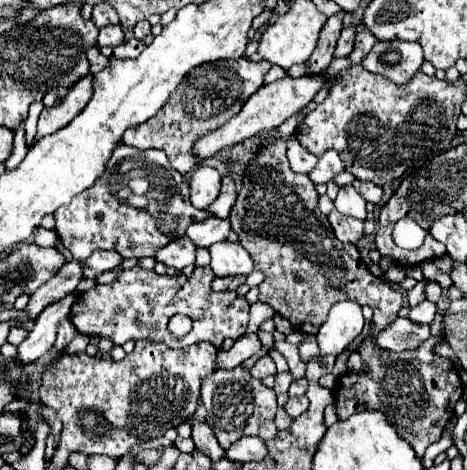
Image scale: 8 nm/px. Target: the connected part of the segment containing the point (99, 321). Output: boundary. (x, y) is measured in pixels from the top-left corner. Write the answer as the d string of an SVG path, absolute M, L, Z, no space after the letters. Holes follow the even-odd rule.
M132 267L122 271L116 281L96 285L94 289L80 293L72 305L70 319L80 333L108 337L114 345L122 345L128 339L150 339L164 343L170 349L184 349L192 343L206 341L220 349L224 339L238 339L246 333L250 305L244 297L232 291L212 291L212 279L214 273L210 267L196 267L190 277L158 275L152 269L144 271L140 267ZM178 313L192 319L192 331L184 337L174 337L168 331L168 321Z

